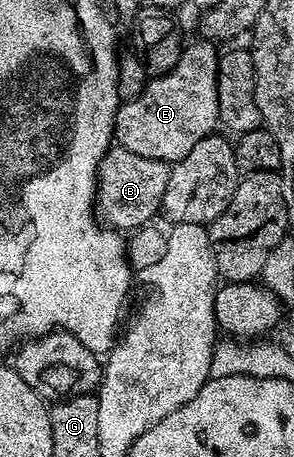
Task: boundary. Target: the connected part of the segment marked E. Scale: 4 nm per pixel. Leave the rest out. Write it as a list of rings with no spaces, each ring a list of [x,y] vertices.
[[[200,39],[194,45],[186,44],[181,51],[179,63],[171,71],[154,76],[152,80],[146,84],[145,89],[135,99],[124,102],[117,110],[117,118],[113,124],[116,144],[122,145],[127,151],[135,151],[135,155],[143,155],[143,159],[159,159],[166,163],[176,163],[182,161],[189,154],[191,147],[195,147],[195,143],[199,143],[199,139],[210,136],[214,132],[213,128],[218,128],[221,112],[219,111],[219,99],[217,98],[217,63],[219,60],[219,49],[212,40]]]

